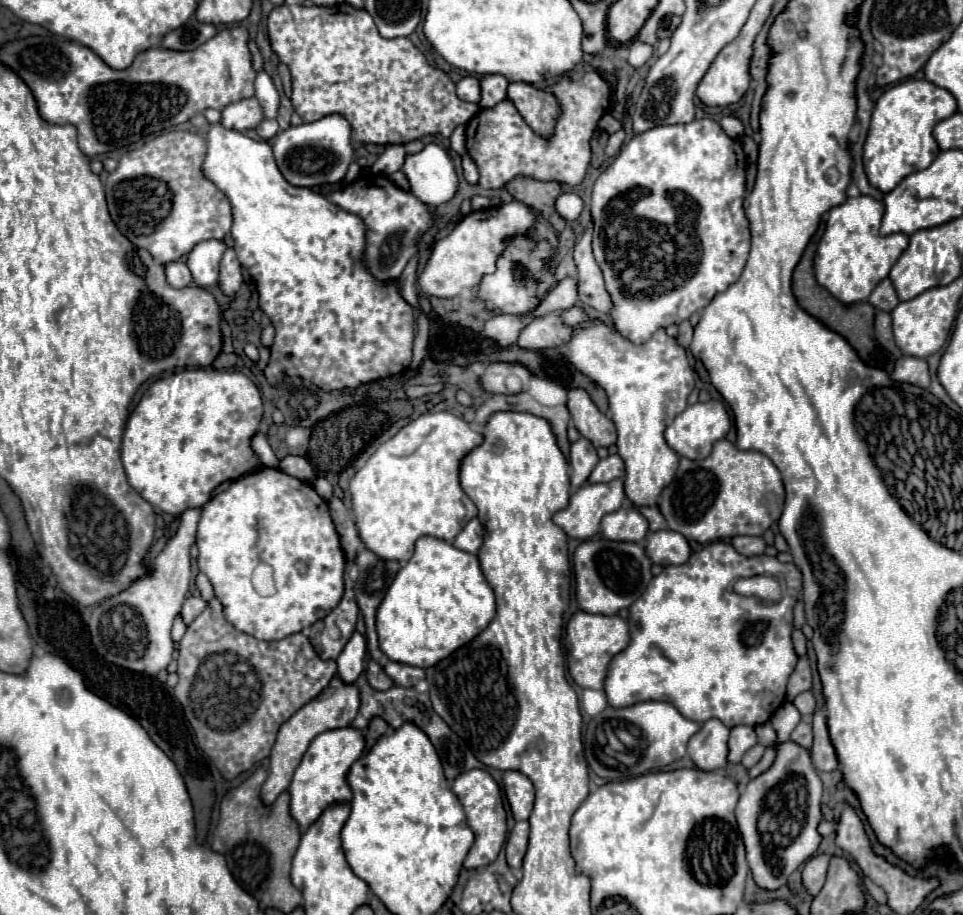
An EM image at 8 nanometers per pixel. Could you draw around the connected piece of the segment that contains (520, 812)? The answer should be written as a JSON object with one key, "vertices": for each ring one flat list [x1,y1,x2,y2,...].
{"vertices":[[504,772,504,792,516,822,528,820,534,808,534,786,520,772]]}

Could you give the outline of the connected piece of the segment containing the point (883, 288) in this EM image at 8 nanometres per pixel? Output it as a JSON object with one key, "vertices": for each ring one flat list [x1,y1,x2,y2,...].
{"vertices":[[884,278,876,290,870,294,870,304,876,308,876,310,884,310,884,312,892,312,894,306,898,306,900,298,890,282,890,278]]}

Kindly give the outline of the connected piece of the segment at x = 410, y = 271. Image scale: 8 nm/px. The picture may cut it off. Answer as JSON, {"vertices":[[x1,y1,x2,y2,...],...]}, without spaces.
{"vertices":[[412,258,408,264,406,264,406,268,404,268,404,272,402,272,402,276,400,276,400,280,398,280,398,284,400,284,400,292,402,292,402,296,414,306,414,308,418,308,418,296,416,296,416,290,414,290,414,282,416,282,416,268,418,268,418,258]]}

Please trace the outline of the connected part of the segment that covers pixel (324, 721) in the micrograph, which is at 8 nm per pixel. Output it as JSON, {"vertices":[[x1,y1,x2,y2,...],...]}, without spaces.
{"vertices":[[336,674,332,680,330,680,330,686,314,700,310,700,308,704,304,704,290,720,286,720,280,730,278,730,278,738,276,738,276,744,272,748,272,754,270,754,270,772,268,772,268,778,262,786,262,800,266,804,272,804,280,792,284,792,290,782,292,782,292,776,308,748,308,744,322,732,326,730,334,730,334,728,344,728,344,726,350,726,356,712,358,712,358,706,360,706,360,690,356,684,346,684,340,680,340,676]]}

